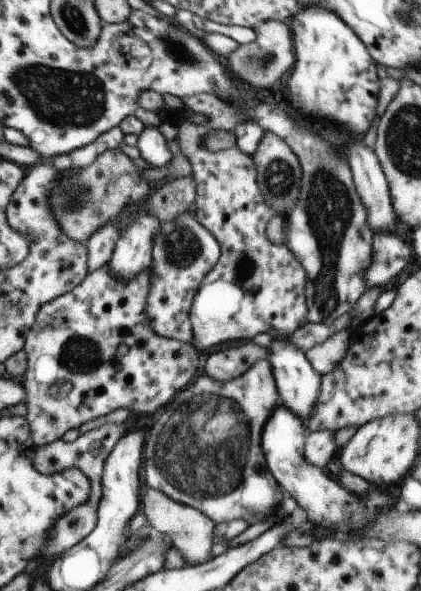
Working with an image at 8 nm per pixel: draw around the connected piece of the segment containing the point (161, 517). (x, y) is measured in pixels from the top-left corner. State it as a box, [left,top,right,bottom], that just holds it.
[143,489,215,566]

